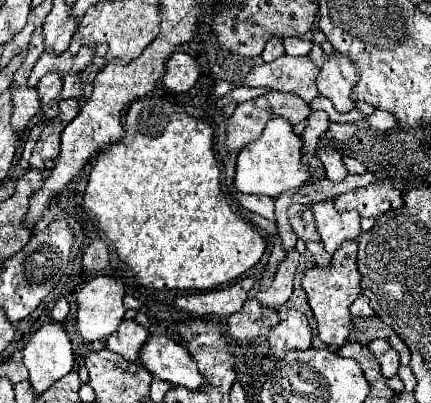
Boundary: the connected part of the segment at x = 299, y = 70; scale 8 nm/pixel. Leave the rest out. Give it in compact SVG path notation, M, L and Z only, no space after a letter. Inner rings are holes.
M285 54L283 58L255 66L251 72L247 72L241 80L233 84L293 92L309 104L315 96L319 96L315 86L317 74L319 68L309 58L295 58Z

